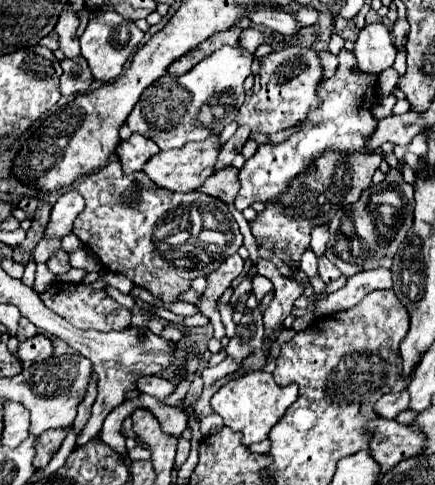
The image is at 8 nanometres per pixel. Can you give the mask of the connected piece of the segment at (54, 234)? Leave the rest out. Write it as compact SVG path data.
M66 190L52 208L52 216L46 228L48 238L64 238L72 232L74 218L84 210L84 198L78 190Z

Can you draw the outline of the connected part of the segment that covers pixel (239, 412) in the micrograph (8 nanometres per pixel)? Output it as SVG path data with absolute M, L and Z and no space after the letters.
M252 372L252 374L246 374L242 378L232 380L226 386L222 386L218 390L218 394L212 396L210 404L212 404L214 412L222 416L222 420L228 428L242 434L242 444L250 446L254 442L268 438L268 432L272 430L272 426L284 416L284 412L296 402L296 398L298 398L298 386L296 384L282 388L274 382L272 374Z

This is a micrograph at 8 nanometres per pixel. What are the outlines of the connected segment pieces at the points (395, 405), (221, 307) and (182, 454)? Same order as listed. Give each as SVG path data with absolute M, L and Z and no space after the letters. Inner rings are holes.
M408 390L404 392L390 392L386 396L382 396L382 400L378 400L378 404L374 404L374 412L380 416L380 418L396 418L402 410L408 408L408 402L410 402L410 396L408 396Z
M218 302L218 312L222 316L222 324L226 326L226 338L232 338L234 336L234 328L236 324L232 322L232 312L234 308L230 304L224 304L224 302Z
M180 438L178 440L178 450L176 450L176 468L180 468L186 462L188 454L190 454L190 442L184 440L184 438Z

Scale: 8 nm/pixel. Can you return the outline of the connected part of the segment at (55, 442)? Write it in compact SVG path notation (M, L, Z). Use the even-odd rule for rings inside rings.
M68 430L62 432L44 432L36 442L36 456L34 456L34 468L44 468L50 458L58 452L64 436Z

